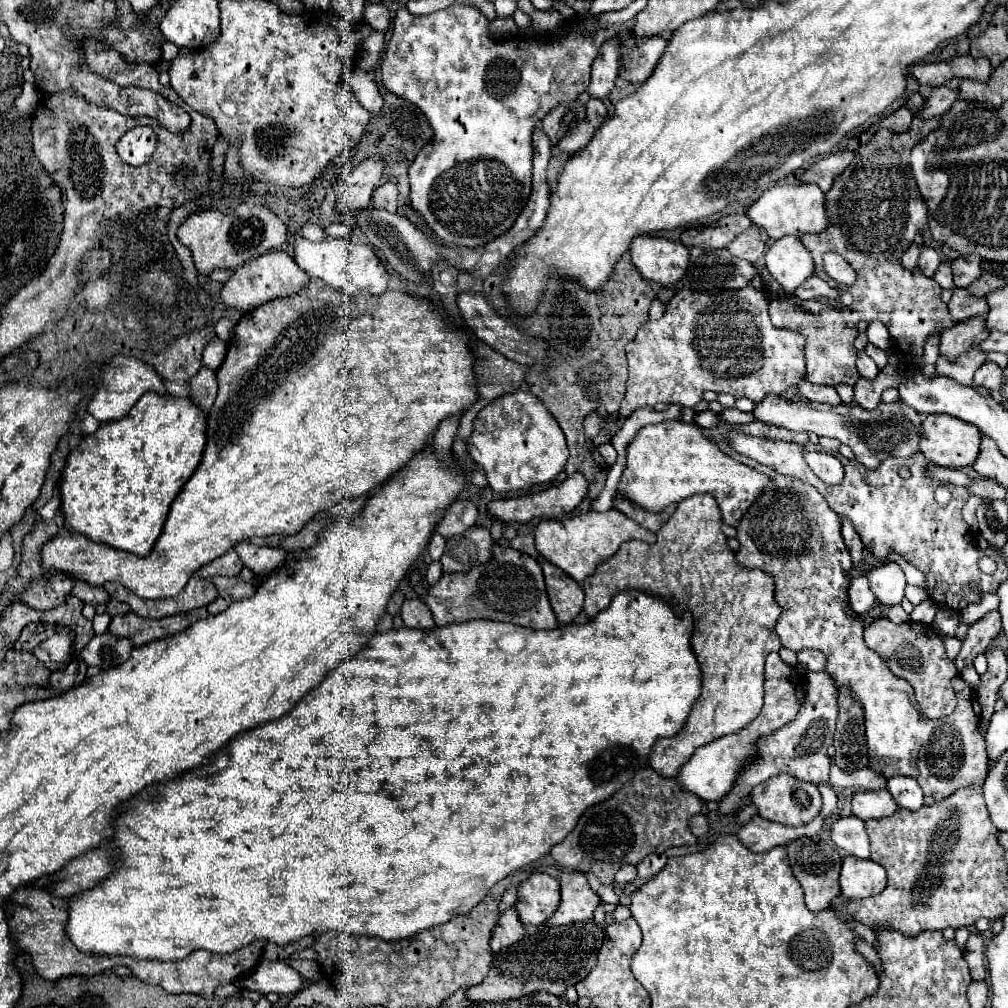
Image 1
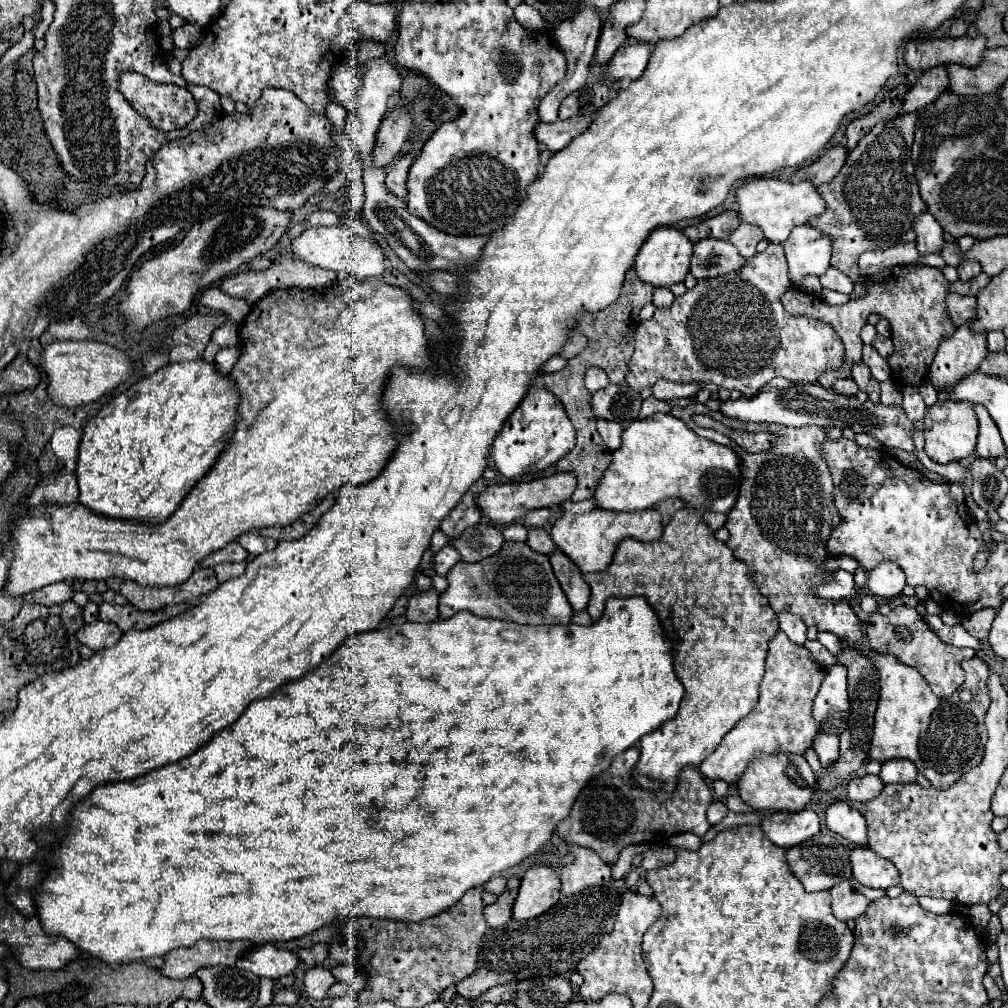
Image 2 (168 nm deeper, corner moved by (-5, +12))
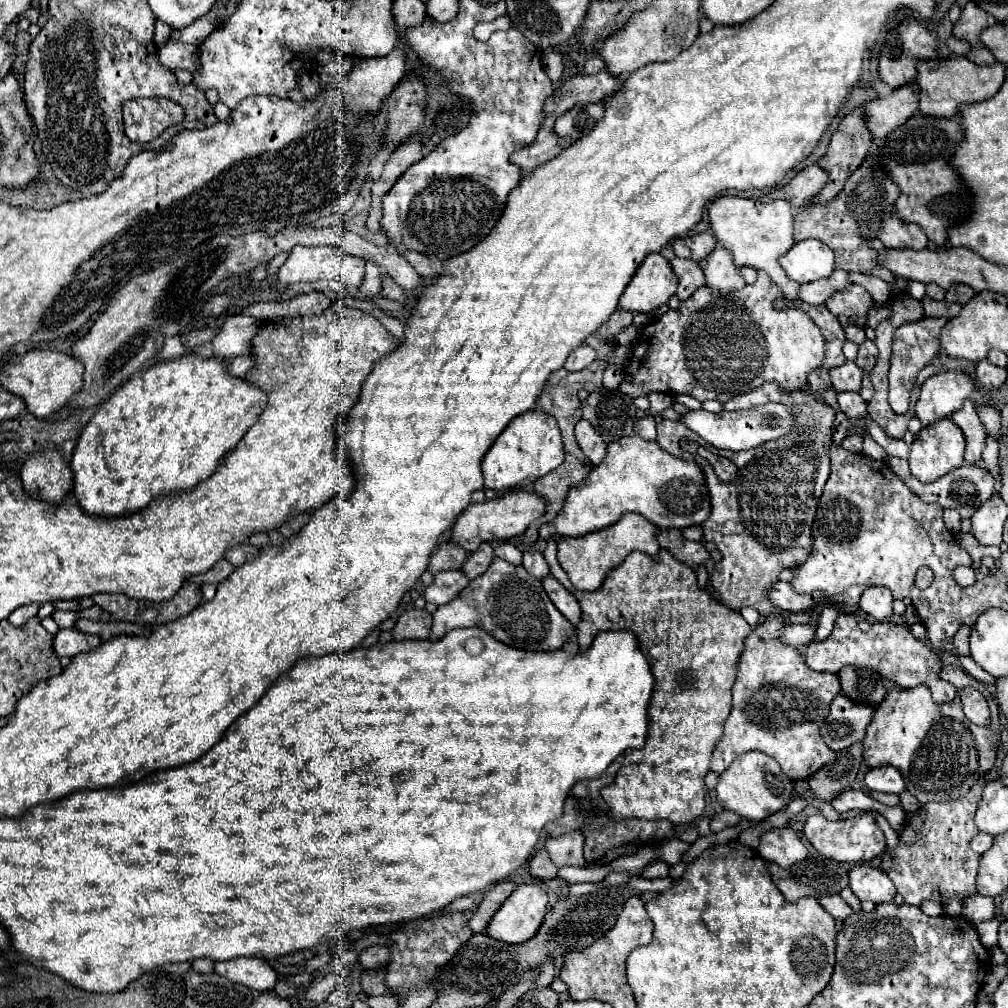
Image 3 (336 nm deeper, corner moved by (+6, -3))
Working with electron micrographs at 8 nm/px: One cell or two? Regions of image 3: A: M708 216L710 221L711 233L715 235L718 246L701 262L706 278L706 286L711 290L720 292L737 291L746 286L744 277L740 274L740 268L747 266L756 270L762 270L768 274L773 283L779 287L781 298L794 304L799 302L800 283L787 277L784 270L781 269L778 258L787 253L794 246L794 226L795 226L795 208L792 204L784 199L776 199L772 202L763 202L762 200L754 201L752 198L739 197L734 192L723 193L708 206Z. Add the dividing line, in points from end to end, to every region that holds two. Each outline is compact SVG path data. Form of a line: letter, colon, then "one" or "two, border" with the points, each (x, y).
A: two, border (718, 245), (723, 246), (732, 253), (732, 261), (739, 268)

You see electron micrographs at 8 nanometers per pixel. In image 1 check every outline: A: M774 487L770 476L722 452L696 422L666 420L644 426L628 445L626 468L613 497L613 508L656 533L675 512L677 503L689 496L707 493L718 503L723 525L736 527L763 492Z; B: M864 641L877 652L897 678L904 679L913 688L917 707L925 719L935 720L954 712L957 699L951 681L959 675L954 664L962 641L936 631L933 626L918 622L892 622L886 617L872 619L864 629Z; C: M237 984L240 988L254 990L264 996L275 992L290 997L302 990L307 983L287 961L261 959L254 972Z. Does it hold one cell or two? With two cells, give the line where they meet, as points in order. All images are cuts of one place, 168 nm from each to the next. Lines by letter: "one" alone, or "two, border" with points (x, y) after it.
A: two, border (616, 494), (624, 495), (650, 511), (659, 511), (670, 504), (675, 504)
B: two, border (937, 631), (936, 633), (943, 642), (945, 653), (953, 661)
C: one

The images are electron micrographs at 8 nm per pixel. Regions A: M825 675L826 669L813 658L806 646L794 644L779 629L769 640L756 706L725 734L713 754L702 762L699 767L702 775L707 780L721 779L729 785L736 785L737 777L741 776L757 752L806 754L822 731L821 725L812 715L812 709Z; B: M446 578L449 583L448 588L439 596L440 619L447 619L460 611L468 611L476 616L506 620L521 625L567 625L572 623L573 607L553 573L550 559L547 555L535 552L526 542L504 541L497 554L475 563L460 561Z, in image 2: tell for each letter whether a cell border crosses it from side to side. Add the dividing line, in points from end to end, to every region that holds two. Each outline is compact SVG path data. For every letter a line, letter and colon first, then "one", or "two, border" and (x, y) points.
A: one
B: one

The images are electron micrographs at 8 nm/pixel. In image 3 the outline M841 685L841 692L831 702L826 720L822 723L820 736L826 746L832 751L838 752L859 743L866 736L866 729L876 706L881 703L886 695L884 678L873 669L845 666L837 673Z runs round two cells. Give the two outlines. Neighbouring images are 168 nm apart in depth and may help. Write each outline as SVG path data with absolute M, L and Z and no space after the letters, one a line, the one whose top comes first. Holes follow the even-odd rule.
M845 666L837 673L841 693L853 703L876 708L886 695L884 678L873 669Z
M840 692L831 702L820 736L832 751L847 749L864 740L874 712L875 708L853 703Z

